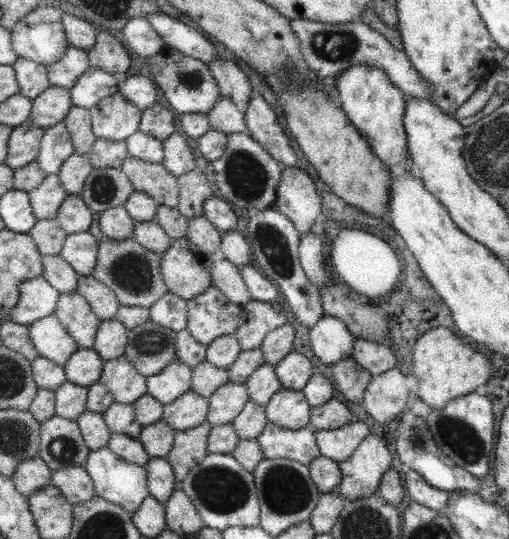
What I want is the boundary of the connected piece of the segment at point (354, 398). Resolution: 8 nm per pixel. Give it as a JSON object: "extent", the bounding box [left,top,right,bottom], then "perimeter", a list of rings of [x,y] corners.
{"extent":[331,358,370,404],"perimeter":[[[344,358],[331,365],[332,386],[347,401],[347,404],[360,404],[370,380],[370,374],[359,367],[353,359]]]}

